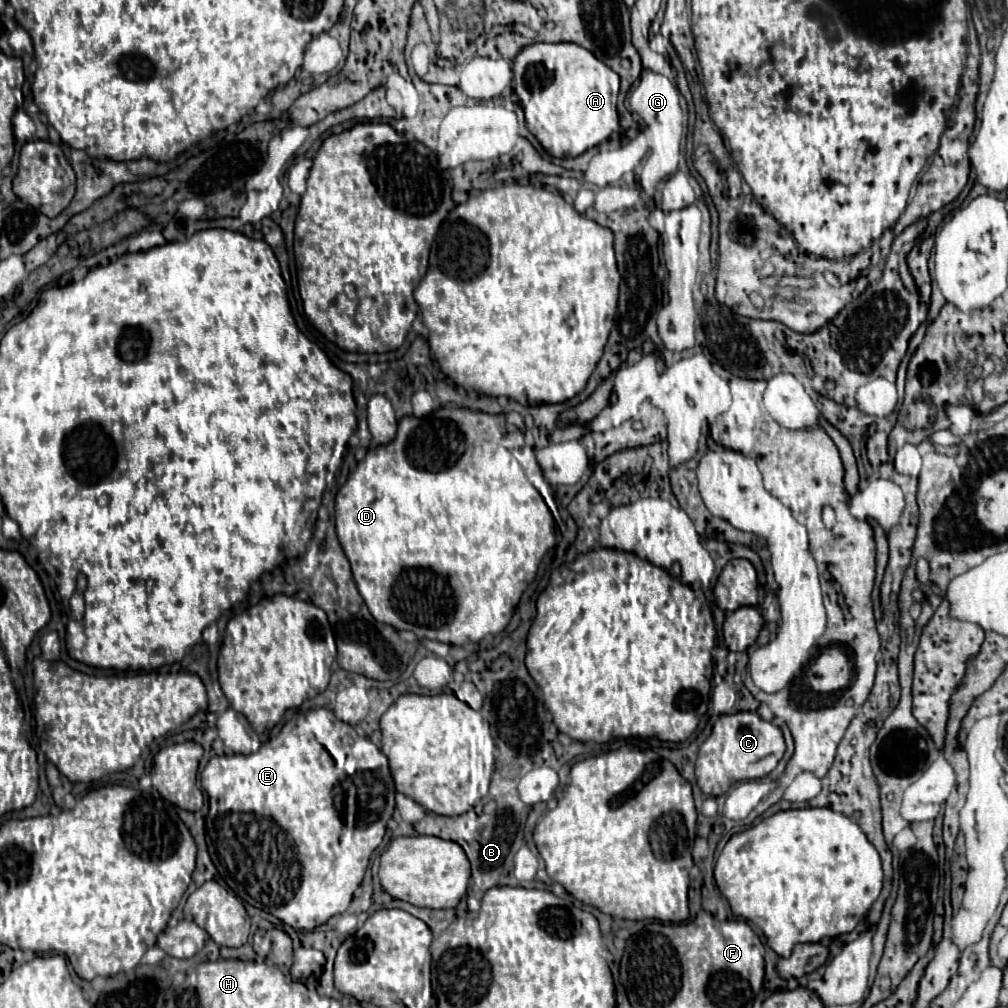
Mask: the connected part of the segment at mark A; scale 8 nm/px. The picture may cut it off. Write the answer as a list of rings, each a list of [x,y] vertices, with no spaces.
[[[535,43],[519,51],[513,61],[513,89],[525,111],[527,127],[553,157],[577,157],[587,149],[603,143],[609,135],[620,130],[617,100],[619,77],[603,61],[575,43]]]

